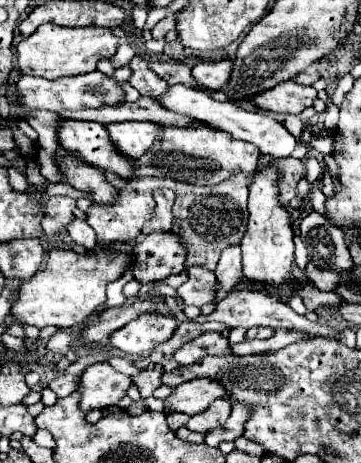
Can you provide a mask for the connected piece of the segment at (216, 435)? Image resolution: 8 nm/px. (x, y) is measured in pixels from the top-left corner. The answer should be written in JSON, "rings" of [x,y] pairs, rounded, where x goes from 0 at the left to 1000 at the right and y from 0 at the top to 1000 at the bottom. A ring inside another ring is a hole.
{"rings":[[[648,866],[648,892],[632,901],[620,922],[571,935],[571,957],[582,965],[604,965],[615,952],[648,952],[676,935],[676,914],[687,909],[687,896],[698,896],[698,875]]]}

